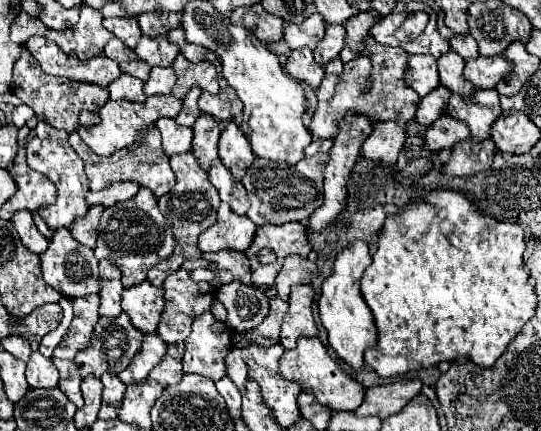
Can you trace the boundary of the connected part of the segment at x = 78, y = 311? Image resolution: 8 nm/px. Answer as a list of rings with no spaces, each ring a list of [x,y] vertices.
[[[98,295],[74,299],[74,319],[70,323],[70,329],[62,337],[60,345],[54,349],[52,359],[74,359],[74,353],[88,345],[90,333],[98,321],[98,305]]]

